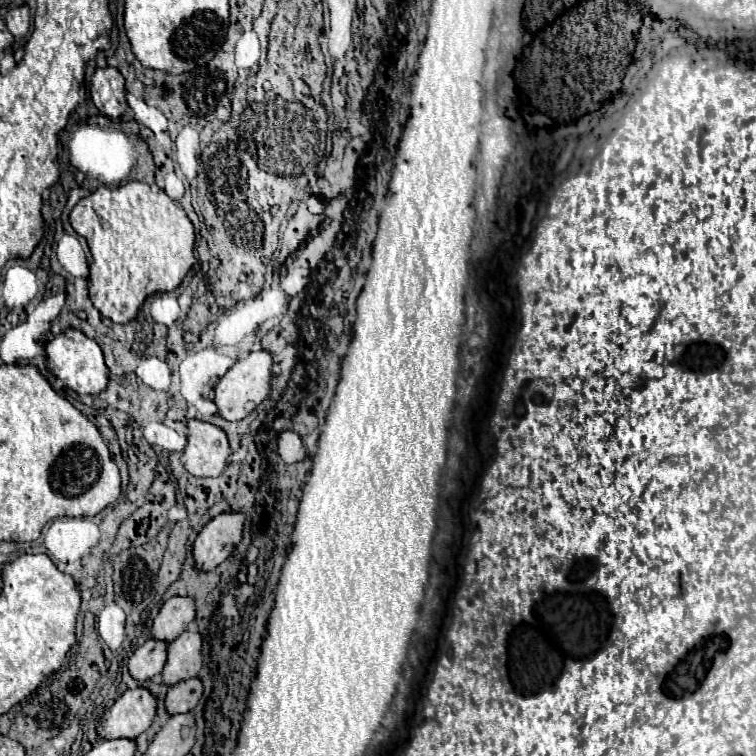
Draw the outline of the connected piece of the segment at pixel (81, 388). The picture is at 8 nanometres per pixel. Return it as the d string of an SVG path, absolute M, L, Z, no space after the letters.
M65 330L59 336L55 336L51 342L47 342L45 346L47 352L47 360L49 360L49 368L53 370L53 374L61 380L65 380L67 388L75 390L77 394L99 394L107 388L109 384L109 368L103 360L103 352L97 346L95 340L87 338L81 330Z

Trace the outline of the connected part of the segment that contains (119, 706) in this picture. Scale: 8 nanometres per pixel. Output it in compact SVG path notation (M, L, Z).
M143 686L127 690L111 710L105 712L99 726L101 740L113 738L137 738L145 732L157 716L157 698Z

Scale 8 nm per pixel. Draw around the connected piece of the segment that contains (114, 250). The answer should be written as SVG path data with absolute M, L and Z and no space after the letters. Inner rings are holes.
M127 182L119 188L99 186L91 196L77 202L69 214L69 222L73 230L89 244L92 256L89 265L89 298L105 318L117 324L131 322L147 296L175 290L195 264L195 228L185 210L163 190L155 190L145 182Z

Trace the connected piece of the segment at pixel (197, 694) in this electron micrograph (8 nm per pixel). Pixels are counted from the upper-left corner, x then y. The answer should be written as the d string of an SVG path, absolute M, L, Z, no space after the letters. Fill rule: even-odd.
M199 678L181 680L169 688L165 698L165 708L169 714L189 712L197 706L201 696L203 696L203 682Z

